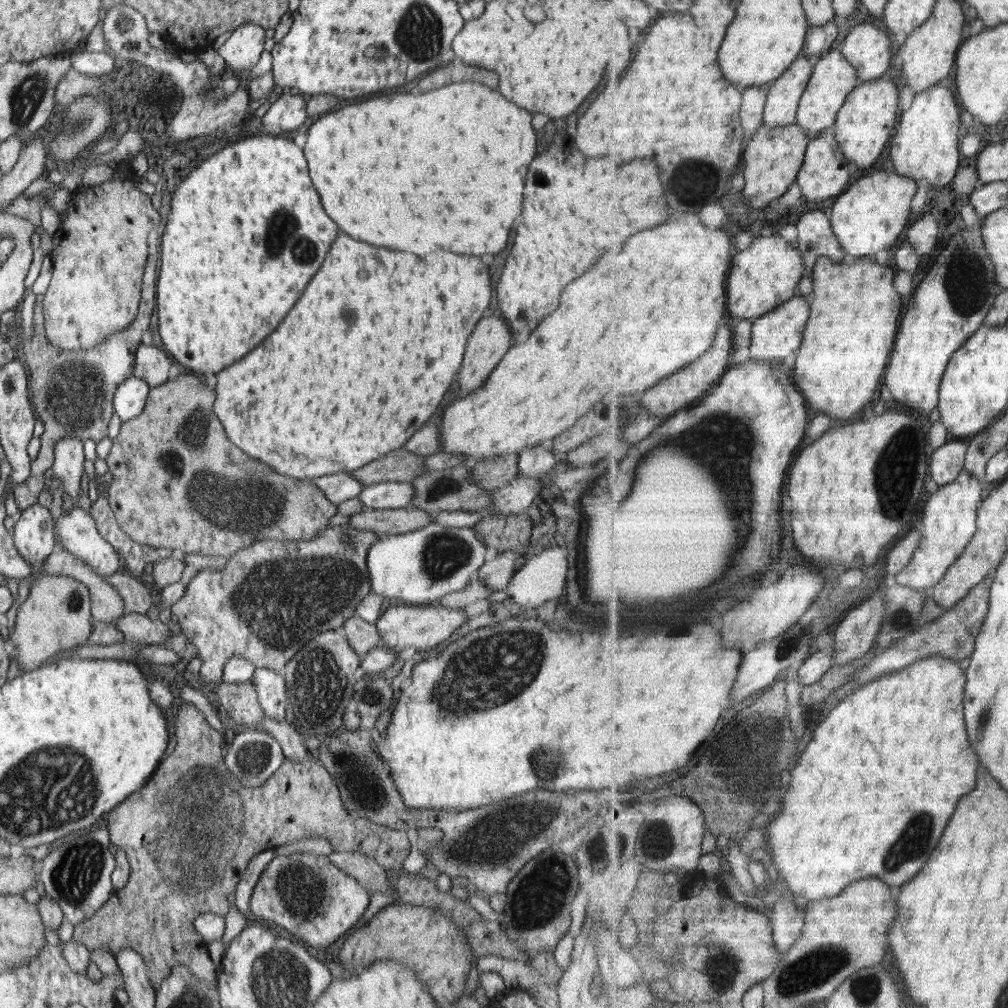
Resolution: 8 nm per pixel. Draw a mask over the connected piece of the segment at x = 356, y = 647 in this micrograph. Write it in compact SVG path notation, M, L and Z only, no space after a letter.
M356 614L344 621L343 628L347 642L360 659L383 642L377 626L366 622Z

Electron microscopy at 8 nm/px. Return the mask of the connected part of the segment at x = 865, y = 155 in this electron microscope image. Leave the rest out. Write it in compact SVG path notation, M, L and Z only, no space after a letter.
M891 78L886 80L868 80L860 85L845 107L841 110L835 135L840 141L846 156L862 169L868 169L874 166L882 154L886 152L890 140L894 134L898 134L898 118L900 118L900 88Z

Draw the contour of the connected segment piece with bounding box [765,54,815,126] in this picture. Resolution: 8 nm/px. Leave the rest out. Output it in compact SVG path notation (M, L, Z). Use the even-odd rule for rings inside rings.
M803 54L782 78L773 83L765 112L766 125L798 124L801 103L813 79L814 71L815 66L812 66Z

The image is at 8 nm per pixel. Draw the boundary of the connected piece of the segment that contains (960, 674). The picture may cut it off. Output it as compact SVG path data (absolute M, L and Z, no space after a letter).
M931 656L929 659L919 660L904 670L893 671L881 679L865 684L856 689L854 694L848 694L831 710L828 718L825 716L823 721L814 727L816 738L813 737L812 744L806 750L806 760L802 760L802 768L798 768L798 776L794 776L794 788L786 796L788 806L784 814L780 814L778 820L774 820L768 828L768 847L774 856L774 863L780 877L785 885L790 886L798 896L806 895L812 901L834 898L840 896L852 883L870 877L882 877L886 882L900 888L917 878L933 858L934 852L938 850L944 838L946 828L950 826L954 814L958 812L962 796L976 790L980 768L982 768L980 754L976 752L970 732L968 732L966 692L969 676L966 669L967 663L947 656Z

